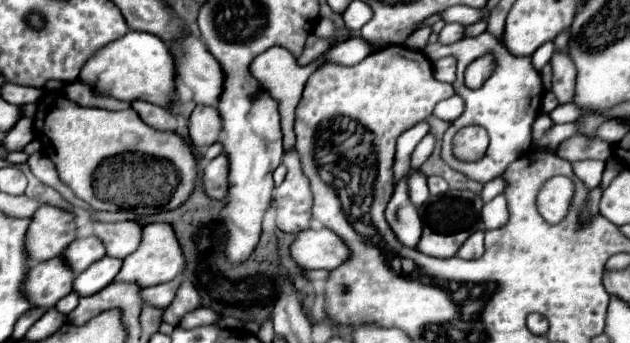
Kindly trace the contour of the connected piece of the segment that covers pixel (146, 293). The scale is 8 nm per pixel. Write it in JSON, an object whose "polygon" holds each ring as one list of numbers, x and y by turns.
{"polygon":[[182,276,166,282,166,284,158,284,158,286,150,286,150,288,142,288,140,290,140,298,154,306,154,308,166,308,172,300,174,300,174,294,178,290,178,284,182,282]]}

